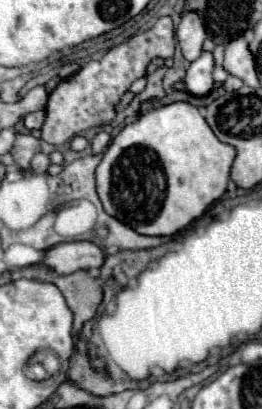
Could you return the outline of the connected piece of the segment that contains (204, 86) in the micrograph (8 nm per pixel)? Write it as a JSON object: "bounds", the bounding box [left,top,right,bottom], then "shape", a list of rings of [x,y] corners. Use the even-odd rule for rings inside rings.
{"bounds":[184,51,214,97],"shape":[[[206,51],[196,61],[190,63],[190,67],[186,71],[186,77],[184,77],[186,89],[196,97],[208,95],[214,87],[212,69],[214,69],[214,59],[212,59],[212,53]]]}

